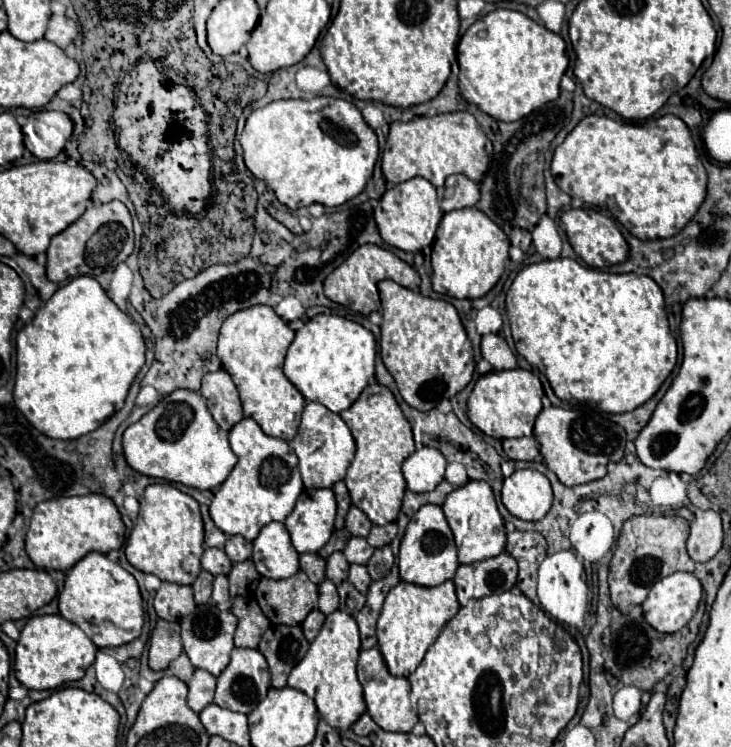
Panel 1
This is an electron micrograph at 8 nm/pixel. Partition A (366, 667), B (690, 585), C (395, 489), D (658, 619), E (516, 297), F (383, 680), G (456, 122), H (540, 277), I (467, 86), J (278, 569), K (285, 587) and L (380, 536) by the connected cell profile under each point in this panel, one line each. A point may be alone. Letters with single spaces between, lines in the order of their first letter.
A F
B D
C
E H
G
I
J
K
L

